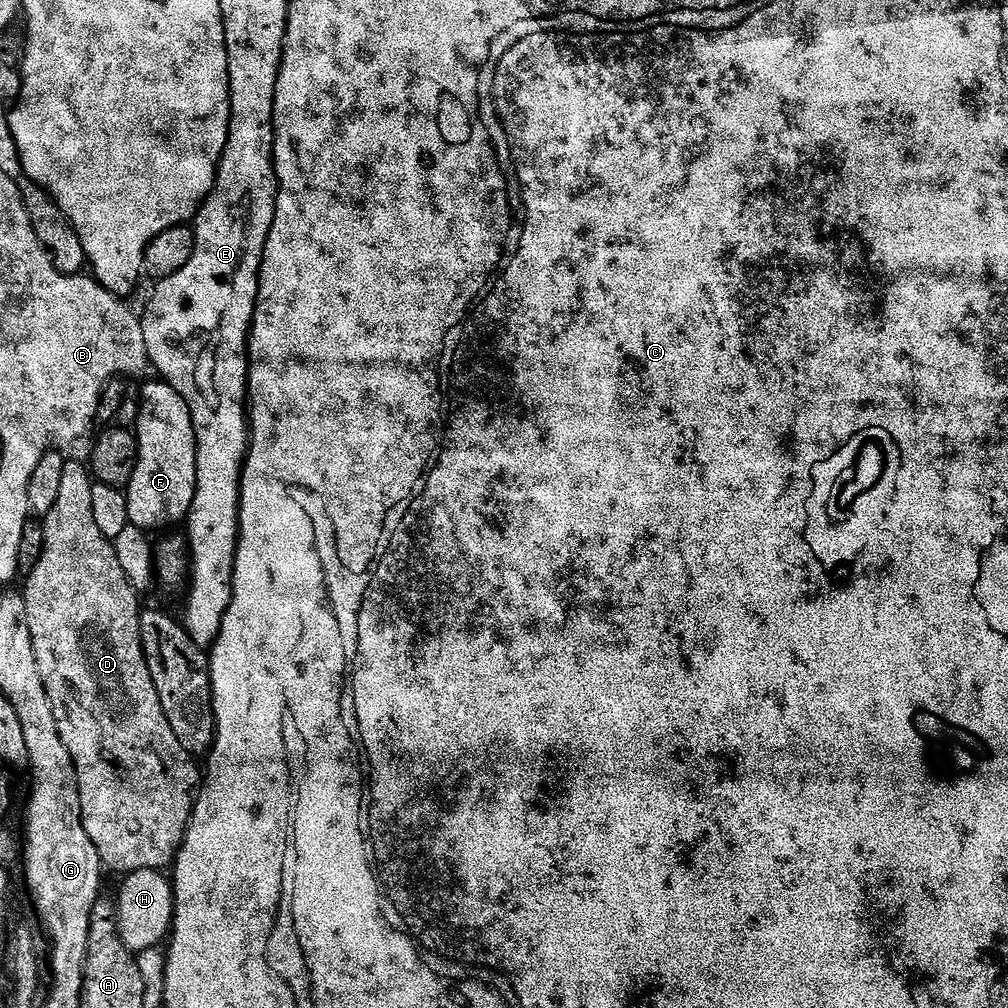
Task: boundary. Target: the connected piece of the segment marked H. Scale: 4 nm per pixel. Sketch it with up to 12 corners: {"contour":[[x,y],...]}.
{"contour":[[127,873],[114,903],[126,950],[169,939],[176,913],[171,879]]}

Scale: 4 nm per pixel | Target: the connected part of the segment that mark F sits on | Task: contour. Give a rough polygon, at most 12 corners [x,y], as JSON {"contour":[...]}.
{"contour":[[159,378],[138,396],[129,525],[187,521],[196,431]]}

